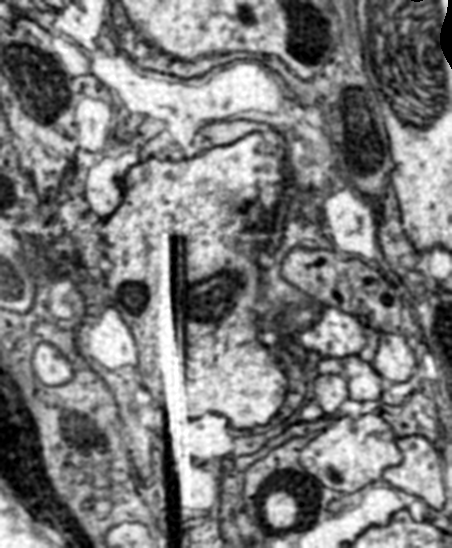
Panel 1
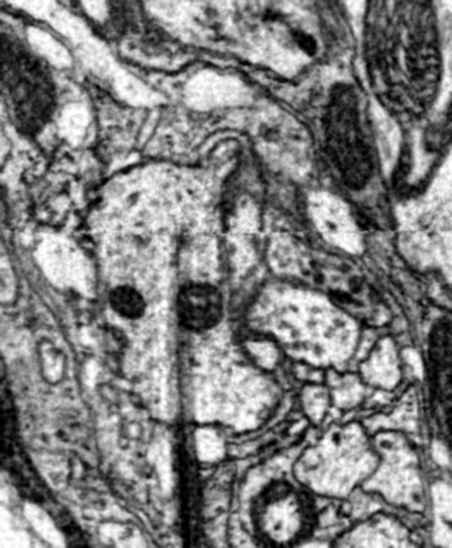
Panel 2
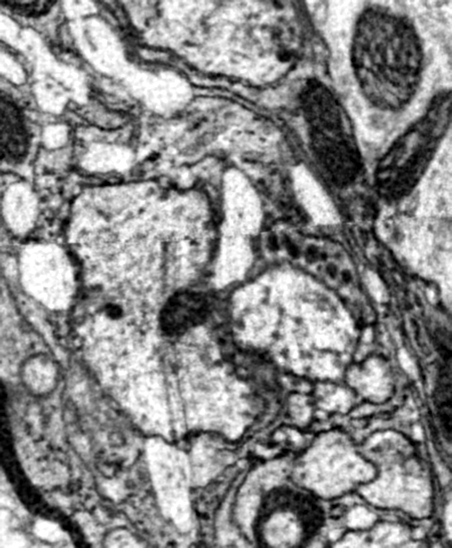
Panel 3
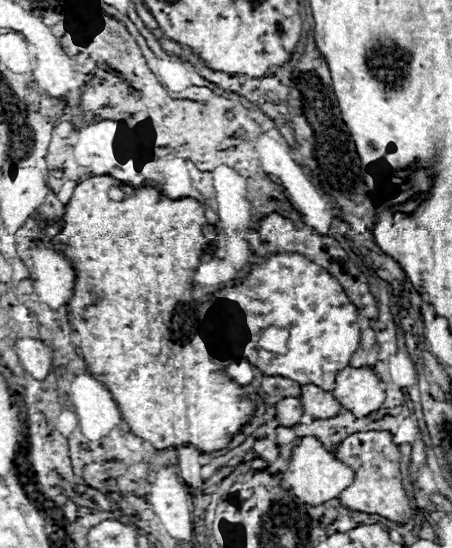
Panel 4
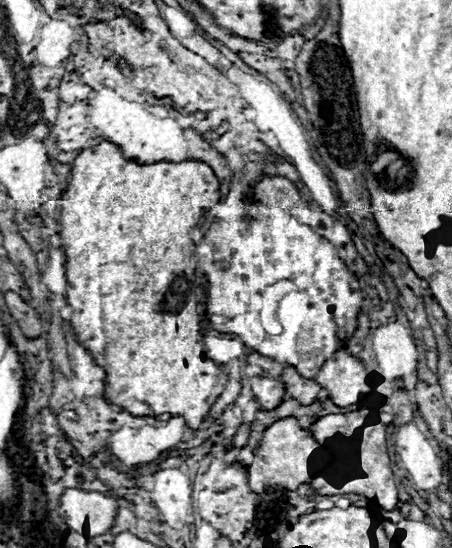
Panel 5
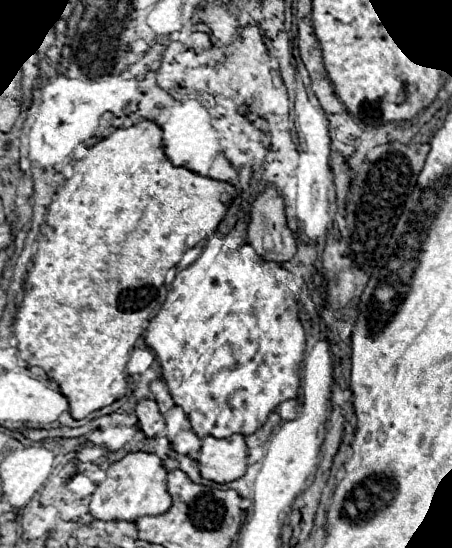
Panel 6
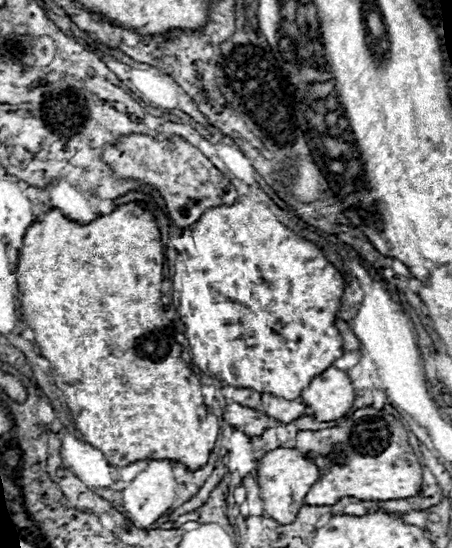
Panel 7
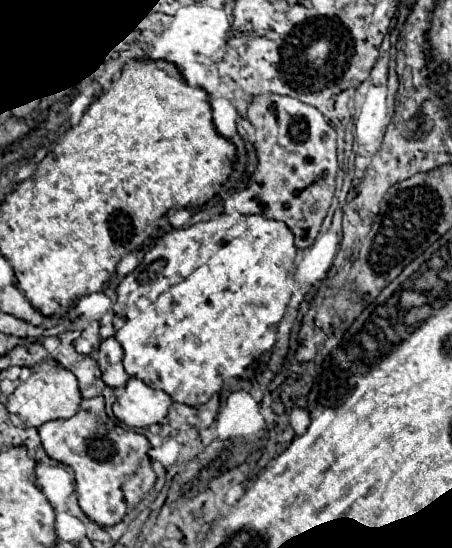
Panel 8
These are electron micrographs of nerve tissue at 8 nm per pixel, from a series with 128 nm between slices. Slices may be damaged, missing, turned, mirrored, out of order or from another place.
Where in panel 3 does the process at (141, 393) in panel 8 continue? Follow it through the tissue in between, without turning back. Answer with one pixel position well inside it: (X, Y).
(374, 382)

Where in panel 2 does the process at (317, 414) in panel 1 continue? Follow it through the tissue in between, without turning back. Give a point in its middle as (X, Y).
(299, 428)

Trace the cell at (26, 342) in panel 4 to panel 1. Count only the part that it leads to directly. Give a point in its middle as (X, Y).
(49, 366)

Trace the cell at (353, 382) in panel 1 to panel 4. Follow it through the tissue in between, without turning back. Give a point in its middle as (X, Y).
(320, 405)

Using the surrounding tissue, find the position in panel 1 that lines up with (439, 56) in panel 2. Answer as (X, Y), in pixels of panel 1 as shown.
(440, 66)

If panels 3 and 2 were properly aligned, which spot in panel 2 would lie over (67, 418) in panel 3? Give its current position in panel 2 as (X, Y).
(63, 398)

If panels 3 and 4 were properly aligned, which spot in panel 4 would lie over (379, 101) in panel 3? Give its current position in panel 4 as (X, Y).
(387, 103)

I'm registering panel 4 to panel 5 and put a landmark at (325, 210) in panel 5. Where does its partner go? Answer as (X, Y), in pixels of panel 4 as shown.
(317, 233)

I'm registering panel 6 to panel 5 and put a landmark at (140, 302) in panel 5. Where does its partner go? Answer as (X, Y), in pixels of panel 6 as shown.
(110, 285)

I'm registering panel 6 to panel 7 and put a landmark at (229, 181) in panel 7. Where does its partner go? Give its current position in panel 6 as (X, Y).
(291, 234)

